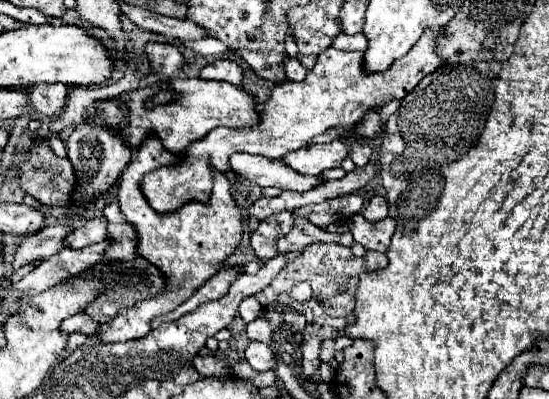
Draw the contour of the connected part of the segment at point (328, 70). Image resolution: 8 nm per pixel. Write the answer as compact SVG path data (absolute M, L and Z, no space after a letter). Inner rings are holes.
M427 29L419 43L383 73L365 73L363 53L337 51L333 47L325 49L301 83L283 81L271 89L269 99L259 111L259 125L255 125L255 129L213 129L207 137L203 137L203 141L187 145L175 165L159 167L157 171L147 173L141 181L147 203L153 205L157 213L171 213L189 201L207 203L213 185L211 169L221 173L231 171L229 157L233 153L245 151L279 161L289 151L305 147L311 137L323 133L325 129L355 125L371 107L383 107L393 99L405 97L427 73L433 73L443 65L443 59L435 53L435 37L439 37L439 31Z

